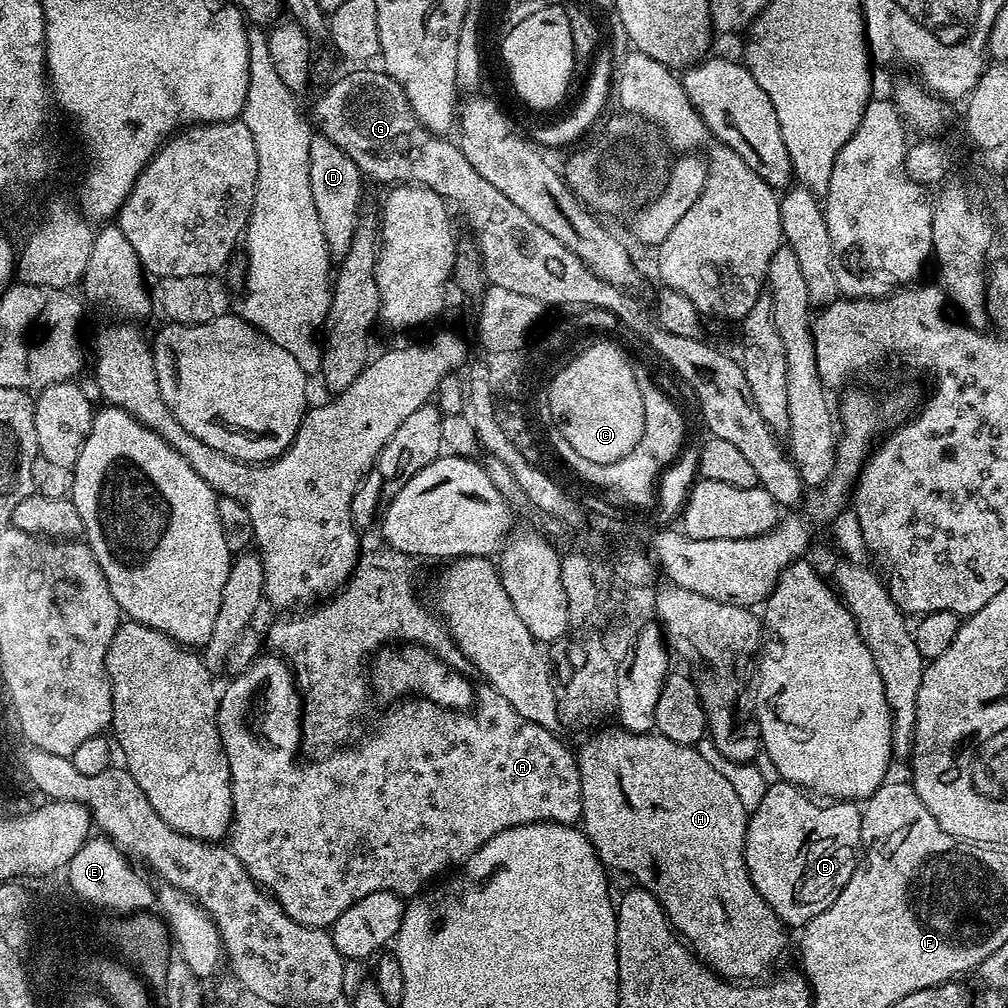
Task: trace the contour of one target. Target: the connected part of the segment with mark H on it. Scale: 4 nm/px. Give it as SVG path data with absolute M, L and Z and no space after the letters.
M613 726L613 728L601 727L593 731L588 741L581 746L580 752L576 756L576 768L580 772L580 801L582 810L580 820L582 821L582 831L594 846L596 856L605 869L616 872L625 872L639 887L644 888L660 904L660 909L672 923L673 929L686 941L689 949L703 963L707 964L717 976L729 982L756 982L760 976L784 951L788 948L789 929L770 910L766 898L758 894L754 882L750 882L750 874L746 870L746 858L744 857L744 842L746 840L746 830L748 829L748 817L750 815L742 806L742 798L734 794L734 786L722 778L722 774L716 769L715 763L707 760L699 751L699 747L690 744L679 744L670 742L670 738L650 732L627 732L624 728Z

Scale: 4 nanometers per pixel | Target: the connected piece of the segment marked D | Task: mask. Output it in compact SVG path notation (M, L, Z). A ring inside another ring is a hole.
M319 132L312 136L310 194L314 194L314 210L318 210L318 222L322 222L328 254L333 258L347 254L358 227L356 214L360 210L360 180L362 181L362 173L359 167L336 144Z

